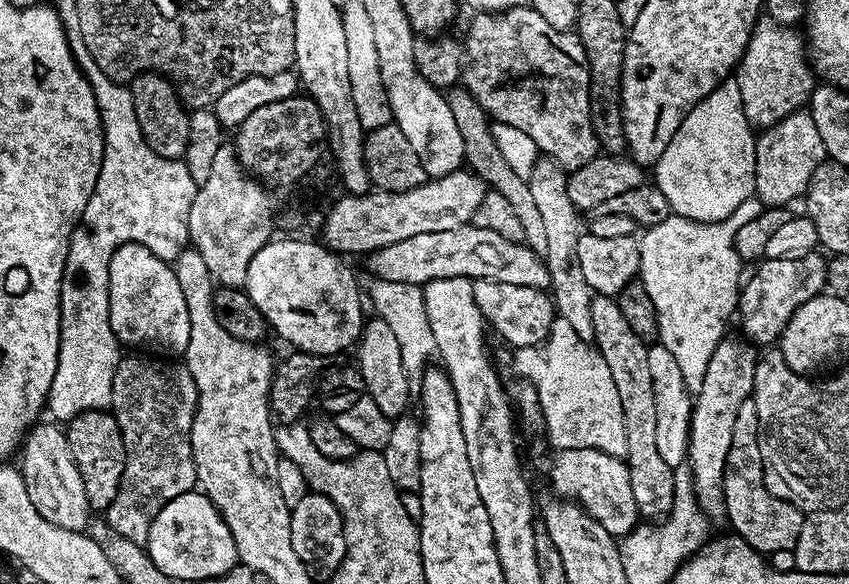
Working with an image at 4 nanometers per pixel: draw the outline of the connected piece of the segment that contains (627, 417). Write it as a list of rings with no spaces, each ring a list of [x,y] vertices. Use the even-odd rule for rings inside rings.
[[[593,295],[590,318],[594,318],[594,346],[599,349],[602,358],[606,358],[606,366],[610,366],[610,374],[614,377],[614,386],[618,386],[618,399],[622,401],[628,451],[626,463],[631,470],[631,490],[634,491],[635,504],[645,519],[663,519],[673,508],[674,469],[663,461],[655,445],[658,412],[655,409],[649,345],[638,338],[634,330],[630,330],[626,317],[611,296]]]

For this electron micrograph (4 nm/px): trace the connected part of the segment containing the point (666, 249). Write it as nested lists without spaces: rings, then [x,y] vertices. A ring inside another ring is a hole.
[[[753,198],[742,202],[742,206],[738,206],[725,220],[720,220],[716,224],[694,222],[673,214],[647,229],[643,233],[644,236],[639,237],[638,280],[646,286],[646,290],[650,292],[650,299],[658,305],[659,343],[664,344],[666,350],[670,350],[670,354],[674,354],[678,367],[682,369],[682,378],[686,378],[688,391],[693,394],[702,390],[702,381],[706,379],[706,368],[710,366],[710,358],[720,341],[725,339],[724,327],[727,326],[731,316],[733,319],[740,303],[742,261],[740,255],[736,253],[734,238],[746,222],[754,222],[754,218],[758,218],[761,210],[761,203]]]

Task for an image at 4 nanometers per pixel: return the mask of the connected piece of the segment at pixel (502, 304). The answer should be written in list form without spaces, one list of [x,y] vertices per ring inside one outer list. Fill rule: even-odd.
[[[473,280],[474,302],[478,302],[478,310],[482,310],[485,321],[496,327],[497,332],[513,349],[533,348],[541,344],[550,334],[557,319],[552,297],[547,291],[530,286],[510,286],[506,282],[490,282],[489,280]]]

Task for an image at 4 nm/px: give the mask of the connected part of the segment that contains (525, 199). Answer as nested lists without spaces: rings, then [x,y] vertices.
[[[463,86],[453,87],[447,93],[447,97],[450,110],[454,113],[454,122],[458,122],[458,130],[462,134],[467,167],[475,172],[491,191],[502,194],[502,198],[507,198],[510,206],[514,206],[515,212],[522,222],[523,243],[535,252],[547,253],[546,225],[542,222],[542,213],[534,203],[534,194],[530,194],[528,182],[518,178],[518,174],[514,174],[514,170],[510,170],[506,158],[502,158],[502,150],[498,150],[498,144],[494,142],[493,121],[488,113]]]

